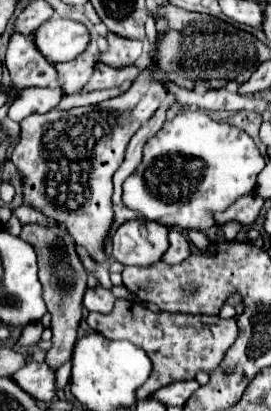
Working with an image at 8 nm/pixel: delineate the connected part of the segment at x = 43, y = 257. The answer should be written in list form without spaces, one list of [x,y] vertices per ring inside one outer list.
[[[24,225],[22,239],[26,239],[36,255],[38,255],[38,275],[42,283],[42,297],[48,307],[48,313],[52,315],[52,349],[46,355],[46,363],[52,369],[58,369],[64,361],[70,361],[72,349],[76,343],[76,331],[82,319],[82,297],[86,291],[86,269],[80,263],[80,257],[76,253],[76,243],[68,235],[68,231],[62,227],[42,227],[42,225]]]

